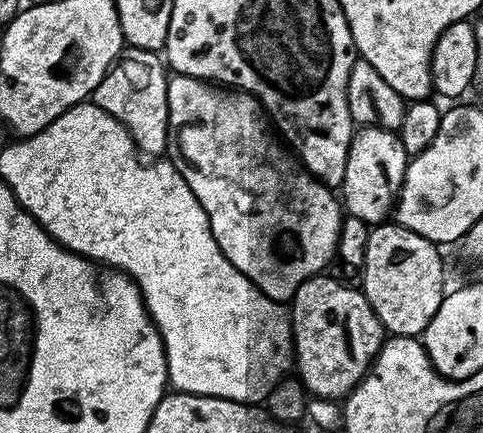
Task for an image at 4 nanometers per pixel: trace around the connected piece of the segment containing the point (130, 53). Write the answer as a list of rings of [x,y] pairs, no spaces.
[[[126,46],[118,55],[116,63],[110,67],[103,77],[103,81],[99,81],[99,85],[93,90],[91,96],[92,103],[99,105],[99,109],[103,109],[111,117],[115,117],[115,121],[119,121],[129,130],[129,136],[133,139],[133,144],[137,146],[138,152],[145,157],[165,155],[167,113],[169,112],[167,109],[167,85],[170,81],[170,76],[165,75],[165,71],[167,72],[166,64],[158,52]]]

